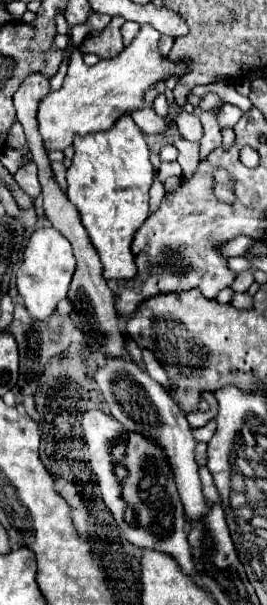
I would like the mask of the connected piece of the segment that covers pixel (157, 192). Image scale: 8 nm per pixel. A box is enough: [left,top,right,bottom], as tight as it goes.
[150,179,166,213]

